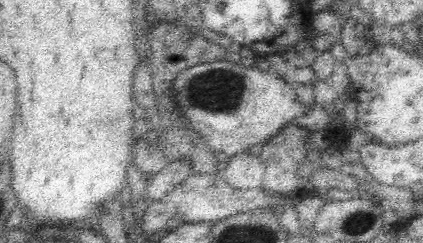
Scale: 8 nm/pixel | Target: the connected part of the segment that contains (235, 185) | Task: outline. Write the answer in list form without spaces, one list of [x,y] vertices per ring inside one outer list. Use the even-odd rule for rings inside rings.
[[[236,153],[226,159],[227,167],[222,167],[221,175],[234,190],[262,188],[266,168],[259,157]]]

